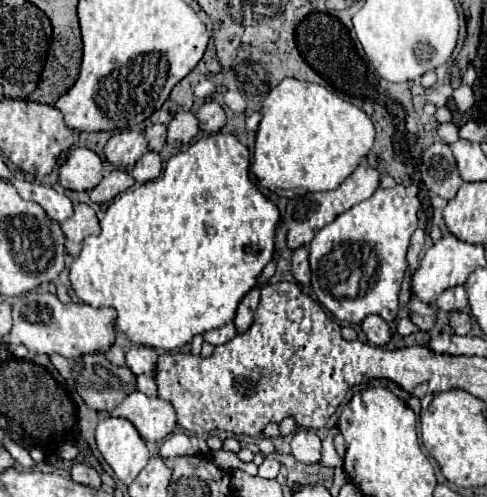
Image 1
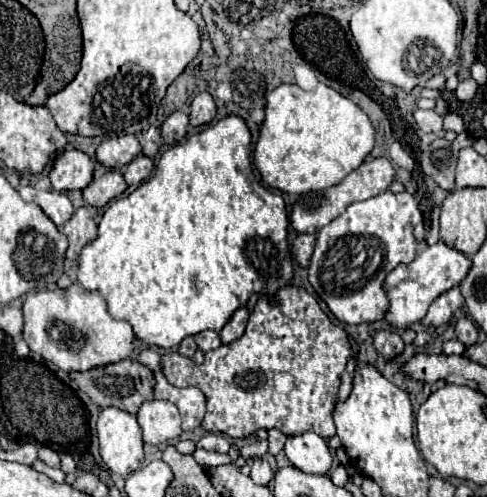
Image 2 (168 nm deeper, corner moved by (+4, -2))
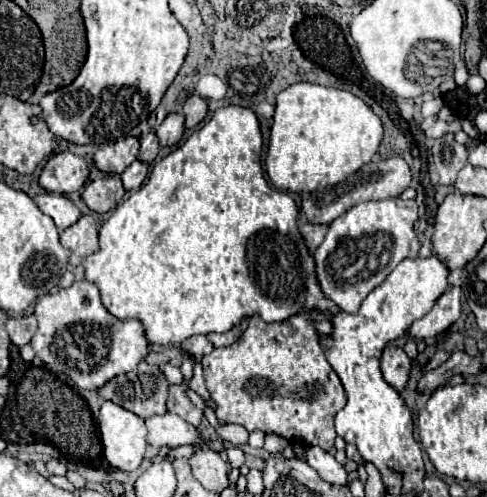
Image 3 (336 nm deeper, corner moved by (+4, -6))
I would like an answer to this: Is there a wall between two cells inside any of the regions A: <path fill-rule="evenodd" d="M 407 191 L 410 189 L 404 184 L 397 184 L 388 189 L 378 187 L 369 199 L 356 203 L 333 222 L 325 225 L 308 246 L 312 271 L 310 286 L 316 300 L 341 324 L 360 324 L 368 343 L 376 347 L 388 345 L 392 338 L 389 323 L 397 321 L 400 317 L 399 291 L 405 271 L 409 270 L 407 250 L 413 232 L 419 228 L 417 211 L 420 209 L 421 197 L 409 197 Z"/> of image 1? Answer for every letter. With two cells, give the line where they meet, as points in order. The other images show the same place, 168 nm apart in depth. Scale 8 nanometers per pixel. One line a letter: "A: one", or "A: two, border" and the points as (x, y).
A: two, border (360, 324), (370, 314), (378, 314), (388, 324)

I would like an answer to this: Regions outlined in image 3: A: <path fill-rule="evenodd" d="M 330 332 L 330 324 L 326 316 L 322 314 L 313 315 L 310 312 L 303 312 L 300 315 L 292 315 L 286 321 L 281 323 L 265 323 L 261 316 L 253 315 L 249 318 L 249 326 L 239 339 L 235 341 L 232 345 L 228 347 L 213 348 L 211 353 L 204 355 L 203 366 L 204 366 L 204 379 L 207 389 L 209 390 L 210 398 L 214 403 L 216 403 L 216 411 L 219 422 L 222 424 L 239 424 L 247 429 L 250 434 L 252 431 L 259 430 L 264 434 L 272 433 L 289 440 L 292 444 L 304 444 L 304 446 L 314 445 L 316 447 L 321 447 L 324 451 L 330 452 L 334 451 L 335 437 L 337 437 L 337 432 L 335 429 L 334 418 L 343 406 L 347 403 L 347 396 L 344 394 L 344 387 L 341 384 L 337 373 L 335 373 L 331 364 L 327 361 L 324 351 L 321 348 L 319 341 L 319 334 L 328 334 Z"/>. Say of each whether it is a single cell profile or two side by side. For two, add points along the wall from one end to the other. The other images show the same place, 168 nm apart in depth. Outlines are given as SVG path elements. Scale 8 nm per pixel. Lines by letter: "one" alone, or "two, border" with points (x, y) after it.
A: one

